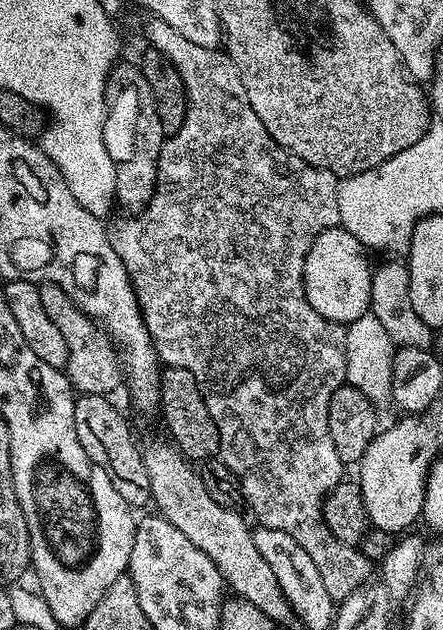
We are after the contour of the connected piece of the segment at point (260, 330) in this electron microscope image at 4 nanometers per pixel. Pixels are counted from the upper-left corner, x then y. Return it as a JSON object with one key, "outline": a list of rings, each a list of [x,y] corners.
{"outline":[[[154,18],[148,21],[146,43],[161,54],[165,54],[165,58],[173,62],[177,74],[181,74],[181,82],[187,95],[187,113],[181,130],[168,135],[161,146],[154,198],[144,208],[128,215],[131,216],[128,220],[115,220],[112,224],[108,223],[107,237],[113,250],[117,250],[117,258],[121,258],[129,274],[131,285],[139,299],[139,309],[145,318],[145,326],[149,330],[155,353],[159,355],[160,361],[173,368],[189,370],[189,374],[197,378],[197,386],[205,398],[205,406],[209,406],[209,414],[213,414],[213,422],[217,422],[218,459],[223,460],[225,466],[229,466],[229,470],[233,470],[233,474],[239,479],[239,488],[243,492],[246,507],[251,507],[252,514],[259,519],[258,523],[262,527],[281,530],[297,538],[301,550],[305,550],[305,554],[313,558],[318,572],[321,573],[321,582],[325,582],[325,590],[329,590],[329,594],[337,602],[342,602],[351,592],[366,585],[373,576],[373,561],[359,551],[356,545],[341,542],[323,521],[323,501],[331,493],[331,489],[342,484],[345,479],[345,473],[343,473],[345,465],[341,462],[341,458],[337,458],[337,446],[333,446],[333,437],[329,435],[329,402],[332,394],[347,379],[347,359],[345,358],[347,330],[344,325],[321,318],[321,314],[317,314],[317,310],[309,306],[303,285],[303,267],[307,261],[311,243],[325,230],[340,227],[337,210],[340,177],[324,168],[315,168],[309,162],[287,152],[273,139],[269,130],[261,126],[261,118],[257,118],[257,114],[253,114],[253,106],[249,106],[249,98],[245,94],[245,86],[241,82],[237,66],[231,61],[226,51],[197,46],[197,42],[189,42],[189,38],[177,34],[177,30],[173,30],[173,26],[169,26],[167,22]]]}

